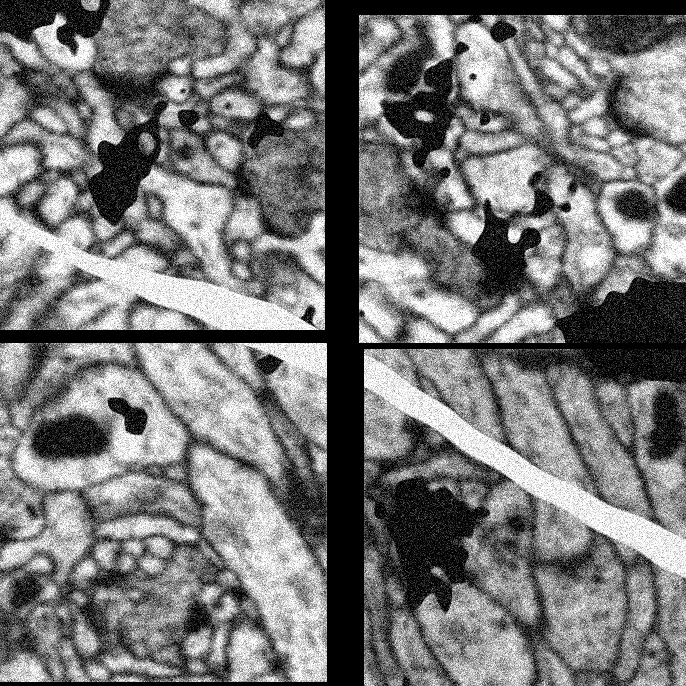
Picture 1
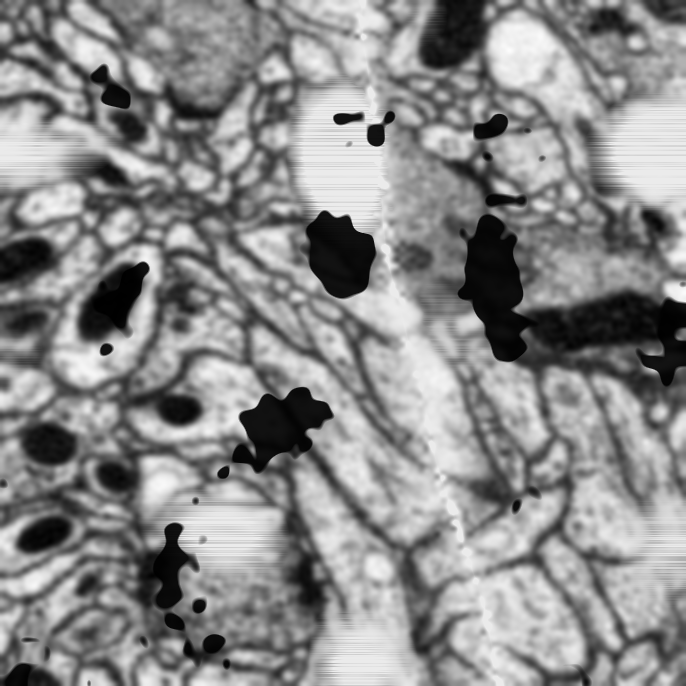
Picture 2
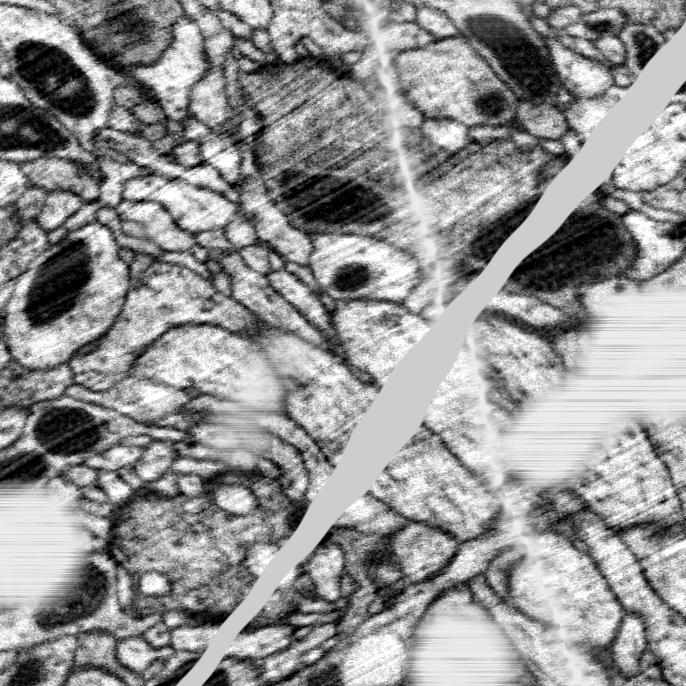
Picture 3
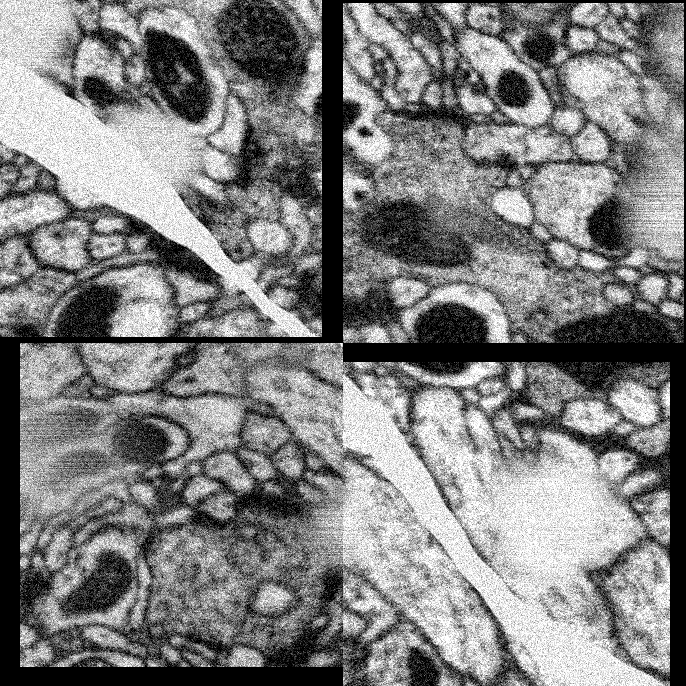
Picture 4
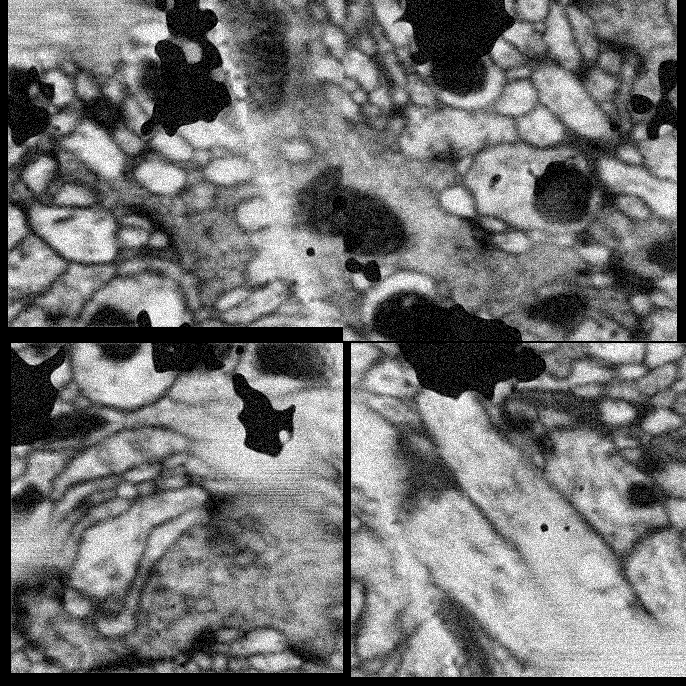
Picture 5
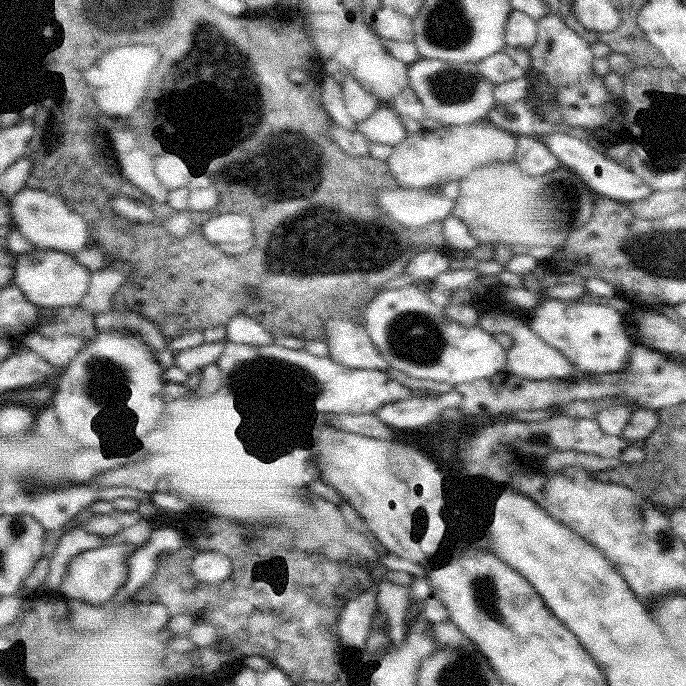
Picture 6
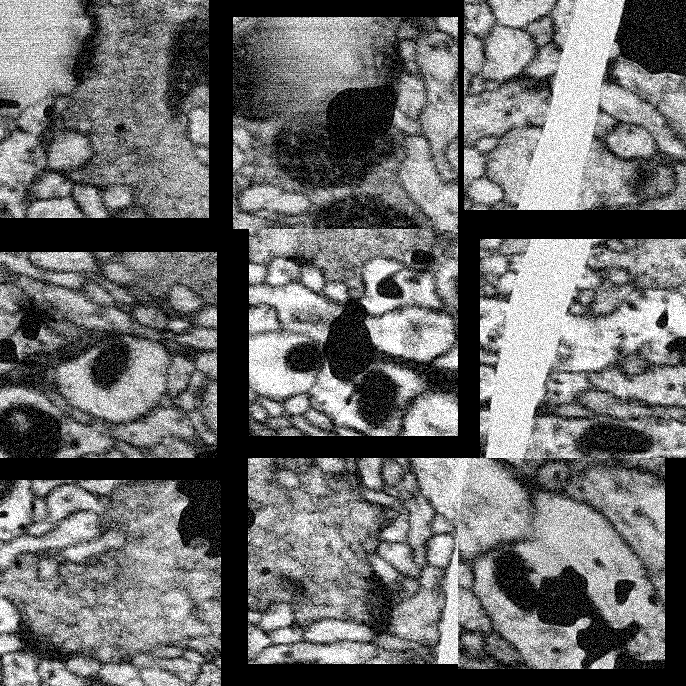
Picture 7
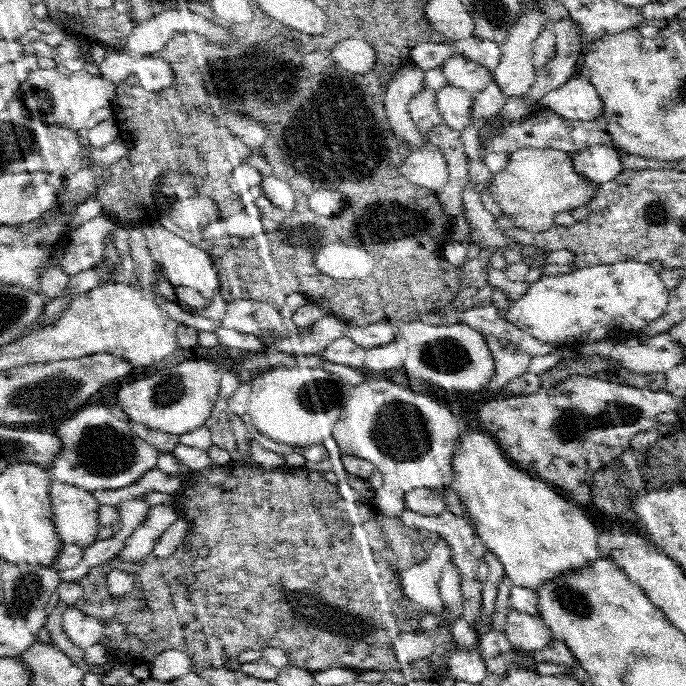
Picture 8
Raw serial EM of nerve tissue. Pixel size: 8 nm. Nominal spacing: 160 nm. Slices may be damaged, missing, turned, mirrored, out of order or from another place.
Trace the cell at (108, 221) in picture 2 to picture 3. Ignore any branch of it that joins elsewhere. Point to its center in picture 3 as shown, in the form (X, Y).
(58, 209)

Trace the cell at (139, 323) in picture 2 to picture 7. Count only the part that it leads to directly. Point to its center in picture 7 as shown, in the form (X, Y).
(118, 381)

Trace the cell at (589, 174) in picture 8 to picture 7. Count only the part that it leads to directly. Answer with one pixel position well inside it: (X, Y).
(629, 142)

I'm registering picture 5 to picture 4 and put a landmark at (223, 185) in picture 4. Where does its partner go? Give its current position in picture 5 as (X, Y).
(218, 187)

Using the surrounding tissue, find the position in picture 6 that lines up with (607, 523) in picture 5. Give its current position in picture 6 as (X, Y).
(603, 538)

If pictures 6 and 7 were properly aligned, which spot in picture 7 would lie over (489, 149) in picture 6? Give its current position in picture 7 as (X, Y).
(537, 105)

